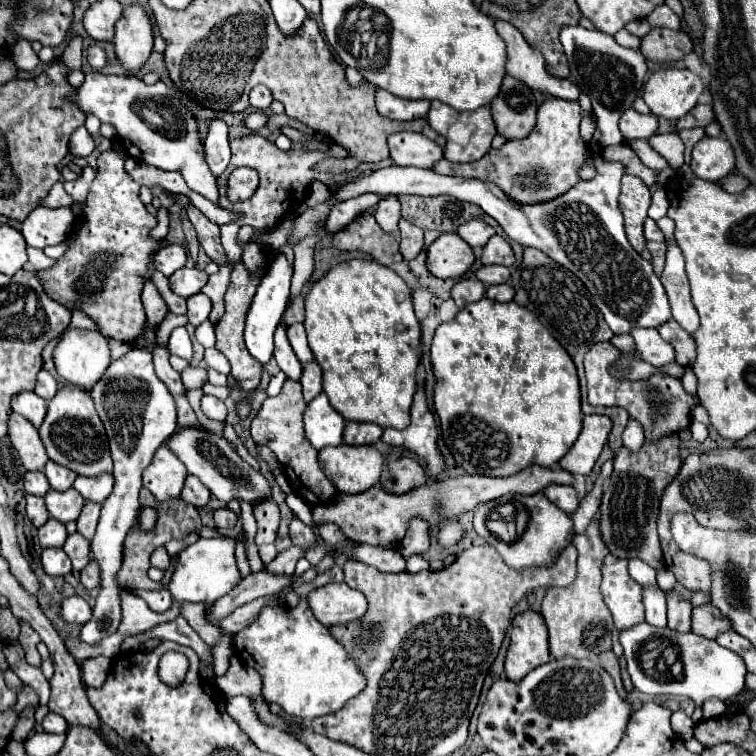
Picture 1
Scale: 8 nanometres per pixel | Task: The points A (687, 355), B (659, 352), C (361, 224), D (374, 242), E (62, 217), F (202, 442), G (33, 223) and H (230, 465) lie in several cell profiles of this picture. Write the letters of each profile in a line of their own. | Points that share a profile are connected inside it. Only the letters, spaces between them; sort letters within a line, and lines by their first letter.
A
B
C D
E G
F H

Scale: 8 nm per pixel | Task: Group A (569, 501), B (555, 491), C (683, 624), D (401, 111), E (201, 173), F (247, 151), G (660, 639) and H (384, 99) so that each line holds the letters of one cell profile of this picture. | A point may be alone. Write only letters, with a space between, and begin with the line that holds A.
A B
C
D H
E
F
G

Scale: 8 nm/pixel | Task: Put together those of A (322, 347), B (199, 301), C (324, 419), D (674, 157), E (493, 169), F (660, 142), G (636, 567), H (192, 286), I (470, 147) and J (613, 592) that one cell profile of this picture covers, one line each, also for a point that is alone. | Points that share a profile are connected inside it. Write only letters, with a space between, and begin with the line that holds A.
A
B
C
D F
E
G
H
I
J

